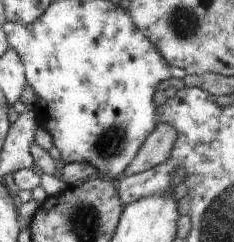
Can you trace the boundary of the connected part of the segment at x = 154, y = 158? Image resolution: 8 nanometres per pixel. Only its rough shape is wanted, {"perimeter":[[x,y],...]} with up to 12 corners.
{"perimeter":[[158,124],[118,178],[138,174],[170,158],[175,126]]}

